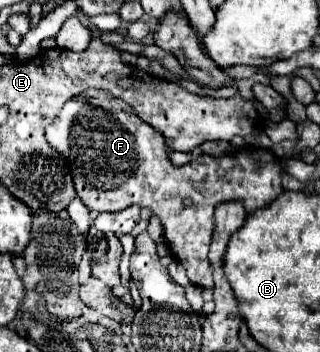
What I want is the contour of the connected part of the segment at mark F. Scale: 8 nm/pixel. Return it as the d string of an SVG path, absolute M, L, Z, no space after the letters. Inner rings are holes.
M73 97L63 105L63 109L57 113L55 121L47 127L47 133L45 133L49 145L69 159L73 183L75 183L79 199L87 205L87 209L101 211L101 213L103 211L121 211L135 203L139 207L151 209L153 215L157 215L161 219L161 223L165 227L165 241L167 241L171 253L175 255L175 259L187 269L189 281L199 287L213 289L215 283L213 283L207 253L209 253L211 235L215 229L215 221L213 221L215 207L219 203L227 203L227 201L241 201L247 207L247 215L251 215L257 209L271 205L277 199L277 195L283 193L283 185L281 185L283 165L281 165L281 161L275 157L275 163L273 163L273 155L269 151L261 149L259 157L257 157L253 151L245 149L245 151L237 151L237 153L227 153L223 157L201 155L191 165L173 167L169 161L169 151L165 151L165 141L161 139L161 135L157 135L157 131L153 131L151 127L145 127L145 123L141 123L141 119L137 119L137 115L133 115L129 105L117 103L117 99L111 99L109 105L113 109L105 111L101 107L87 105L87 103L79 101L77 97ZM185 197L193 199L191 207L183 205Z

